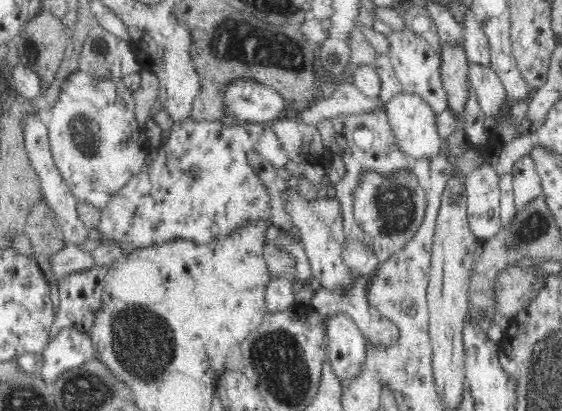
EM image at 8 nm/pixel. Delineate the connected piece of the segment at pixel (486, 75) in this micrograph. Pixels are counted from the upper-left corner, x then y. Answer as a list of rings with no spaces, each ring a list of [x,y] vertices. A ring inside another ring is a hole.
[[[469,62],[469,87],[474,89],[477,100],[485,117],[498,117],[510,104],[504,104],[507,95],[501,79],[490,66],[478,65]]]

